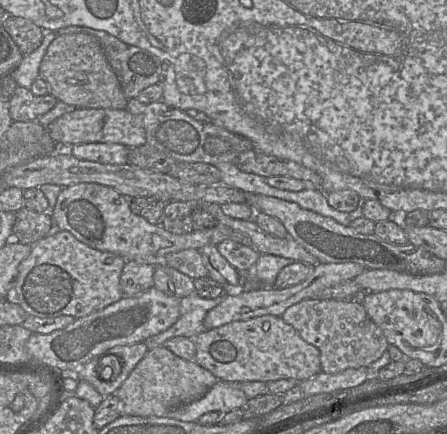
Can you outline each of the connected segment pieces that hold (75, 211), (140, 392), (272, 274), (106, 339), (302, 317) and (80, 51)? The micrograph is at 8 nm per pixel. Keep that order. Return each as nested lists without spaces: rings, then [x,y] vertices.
[[[81,183],[65,187],[60,192],[52,211],[53,223],[61,231],[69,231],[79,241],[99,251],[122,256],[126,262],[161,266],[167,255],[187,249],[201,250],[206,245],[218,246],[230,238],[231,228],[218,224],[209,229],[194,230],[188,234],[173,234],[162,225],[154,225],[131,209],[131,199],[115,189],[96,184]]]
[[[164,346],[148,350],[136,365],[123,385],[113,394],[119,401],[119,415],[167,416],[175,408],[204,396],[218,381],[207,369],[196,361],[178,357]]]
[[[260,254],[256,264],[246,273],[243,273],[243,291],[250,291],[260,287],[273,287],[280,271],[293,263],[288,258]]]
[[[154,286],[149,288],[146,291],[142,292],[141,294],[139,294],[137,296],[123,297],[119,301],[117,301],[101,310],[93,312],[87,316],[75,319],[75,321],[73,323],[71,323],[70,325],[68,325],[67,327],[65,327],[63,329],[55,330],[54,332],[52,332],[50,334],[32,333],[32,335],[29,337],[29,339],[26,342],[26,350],[29,353],[29,355],[34,359],[34,360],[29,360],[29,361],[36,361],[36,362],[41,362],[41,363],[48,364],[51,366],[55,366],[64,371],[76,371],[77,372],[77,369],[79,367],[83,366],[84,364],[89,362],[94,357],[104,353],[105,351],[107,351],[115,346],[125,346],[125,345],[131,345],[131,344],[135,344],[135,343],[139,343],[139,342],[144,342],[147,338],[157,335],[157,334],[167,330],[168,328],[170,328],[174,323],[176,323],[176,321],[180,317],[180,302],[181,302],[180,298],[174,297],[174,296],[168,296],[165,293],[163,293],[162,291],[155,288]]]
[[[306,299],[290,306],[281,317],[319,349],[321,370],[325,373],[368,367],[389,347],[383,331],[369,318],[360,299]]]
[[[85,32],[58,35],[49,45],[40,65],[39,78],[50,86],[50,94],[76,109],[126,109],[129,99],[111,68],[98,38]]]

